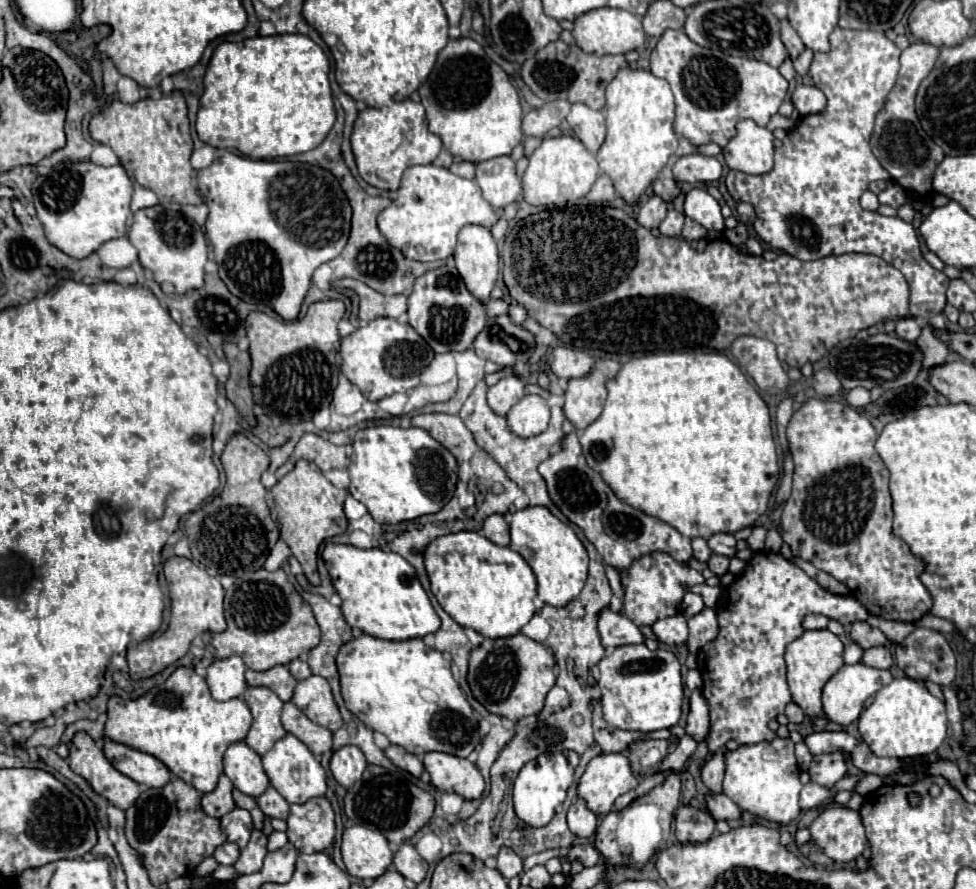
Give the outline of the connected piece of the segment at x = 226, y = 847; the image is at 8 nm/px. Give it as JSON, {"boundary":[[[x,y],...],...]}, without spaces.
{"boundary":[[[225,842],[225,844],[221,844],[221,846],[215,848],[213,858],[219,864],[235,864],[237,858],[239,858],[239,848],[235,844],[231,844],[231,842]]]}

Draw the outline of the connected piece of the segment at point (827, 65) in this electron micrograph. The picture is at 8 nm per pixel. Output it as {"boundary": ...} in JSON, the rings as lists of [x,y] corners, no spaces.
{"boundary":[[[835,28],[829,36],[831,50],[821,54],[817,52],[811,64],[811,78],[815,86],[827,96],[827,110],[823,114],[803,116],[797,126],[789,130],[781,146],[775,150],[775,166],[771,172],[761,176],[749,176],[743,172],[731,170],[725,178],[727,190],[735,200],[753,204],[757,220],[755,232],[769,246],[783,250],[799,260],[819,260],[825,256],[839,256],[849,252],[867,252],[883,258],[887,264],[893,264],[903,272],[909,284],[909,314],[913,318],[929,320],[935,314],[941,314],[947,300],[945,292],[949,278],[925,262],[915,228],[901,218],[887,218],[879,212],[867,212],[859,206],[861,194],[867,190],[869,182],[889,180],[887,170],[879,164],[869,148],[871,130],[875,124],[875,114],[883,108],[883,98],[891,92],[897,72],[899,72],[899,54],[901,50],[883,34],[873,30],[843,30]]]}

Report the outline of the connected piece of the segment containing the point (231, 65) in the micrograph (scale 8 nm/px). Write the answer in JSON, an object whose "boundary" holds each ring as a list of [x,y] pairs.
{"boundary":[[[275,34],[275,36],[267,36],[267,38],[255,36],[255,38],[243,40],[243,46],[235,44],[235,42],[221,42],[215,48],[213,58],[207,66],[203,86],[205,86],[205,90],[203,90],[203,96],[201,96],[201,108],[197,112],[195,128],[197,128],[199,138],[205,144],[213,146],[213,148],[235,148],[235,150],[239,150],[241,154],[245,154],[249,158],[261,158],[261,160],[285,158],[285,156],[293,156],[293,154],[301,154],[301,152],[317,148],[325,140],[327,132],[331,130],[331,126],[335,123],[333,96],[331,88],[329,88],[329,60],[327,60],[325,52],[309,36],[303,36],[303,34]]]}

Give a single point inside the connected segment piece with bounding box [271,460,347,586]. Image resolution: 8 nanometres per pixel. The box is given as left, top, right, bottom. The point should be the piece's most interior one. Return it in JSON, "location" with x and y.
{"location":[309,508]}

